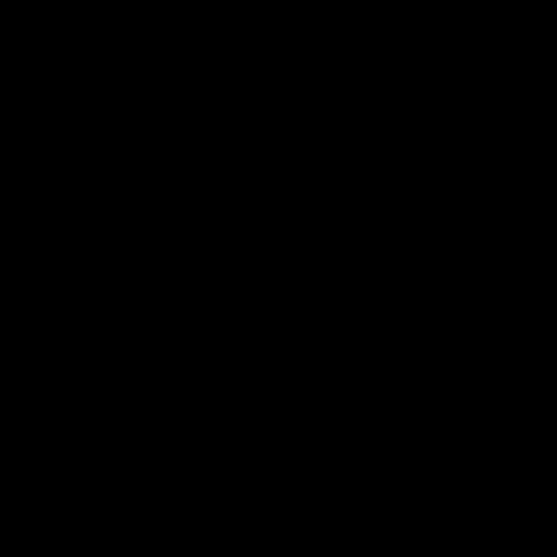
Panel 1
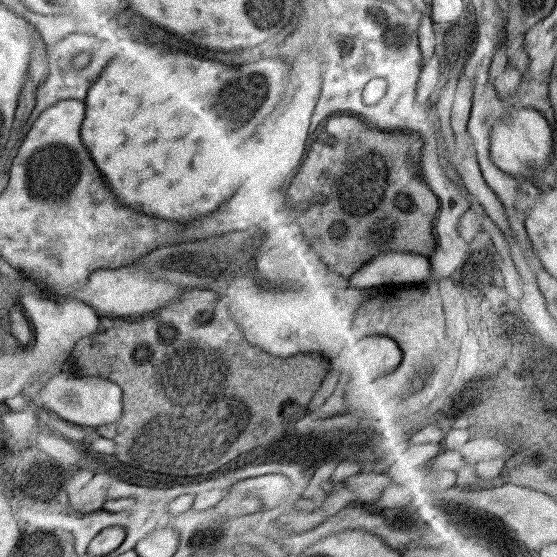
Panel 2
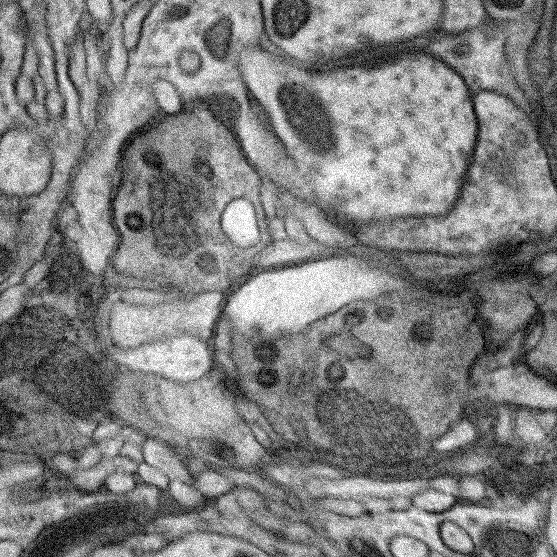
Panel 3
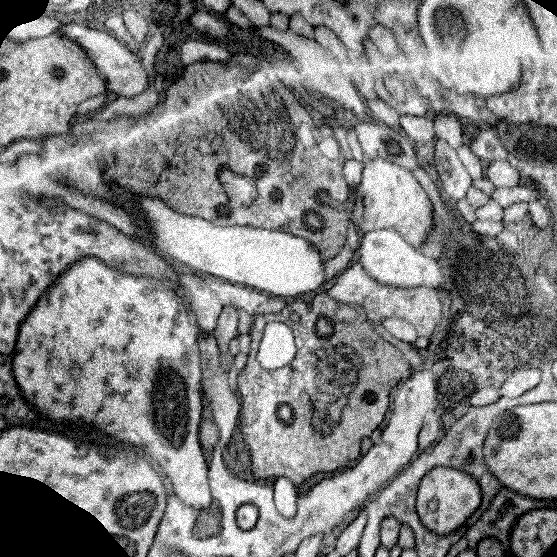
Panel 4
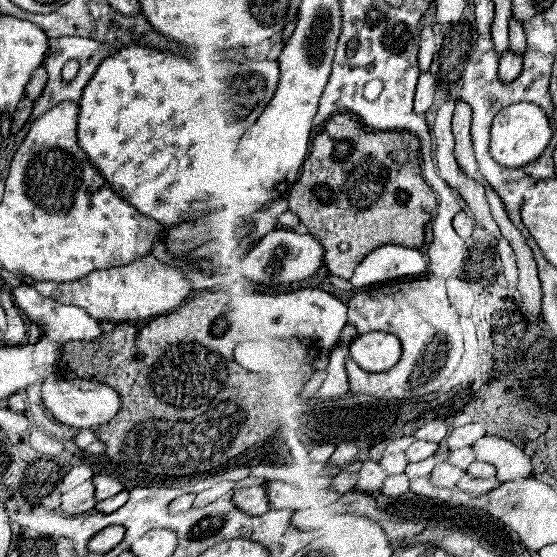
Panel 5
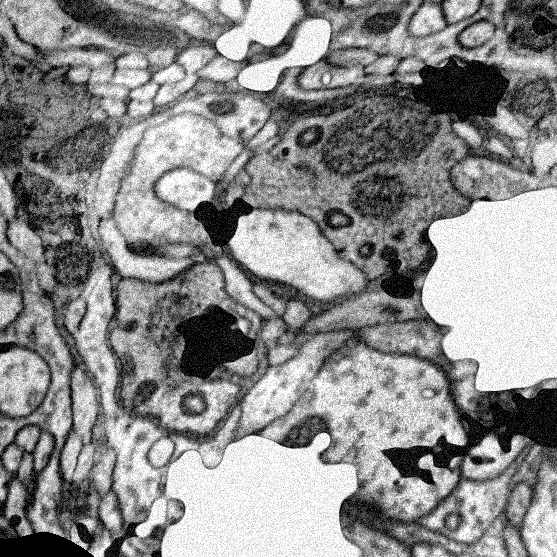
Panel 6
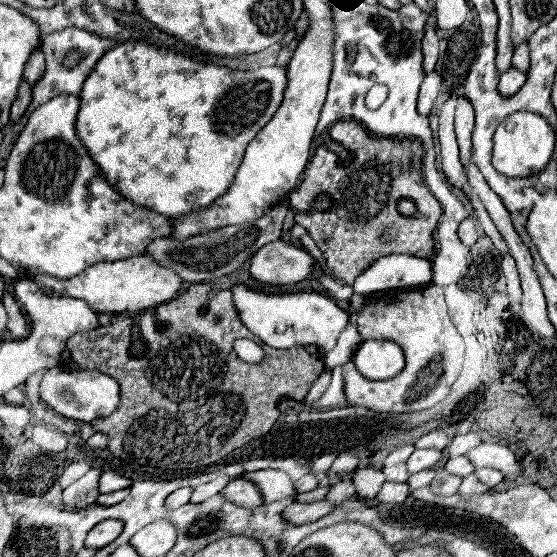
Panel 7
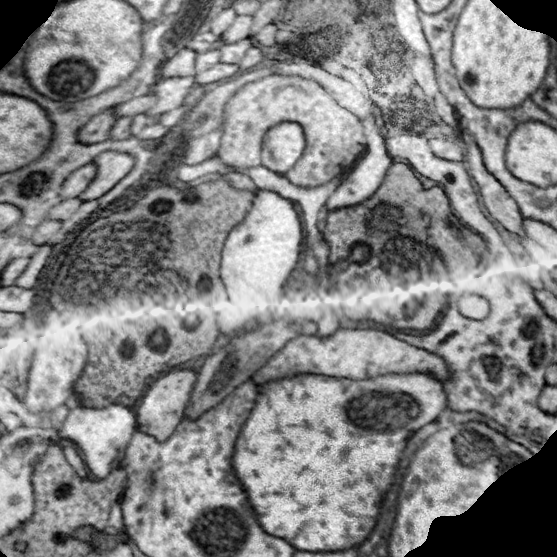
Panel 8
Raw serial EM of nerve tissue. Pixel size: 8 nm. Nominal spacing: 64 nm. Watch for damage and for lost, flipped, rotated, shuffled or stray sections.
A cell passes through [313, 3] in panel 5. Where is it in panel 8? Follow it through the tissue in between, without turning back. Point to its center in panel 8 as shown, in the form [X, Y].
[353, 354]

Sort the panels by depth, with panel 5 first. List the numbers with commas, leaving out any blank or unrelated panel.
5, 7, 2, 8, 6, 3, 4

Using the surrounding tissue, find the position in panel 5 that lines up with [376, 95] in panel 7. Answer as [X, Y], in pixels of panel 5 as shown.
[374, 87]

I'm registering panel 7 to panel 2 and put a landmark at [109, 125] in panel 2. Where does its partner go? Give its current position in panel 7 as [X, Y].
[105, 119]

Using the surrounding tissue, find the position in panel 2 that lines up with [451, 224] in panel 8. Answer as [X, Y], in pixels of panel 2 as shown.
[416, 174]

